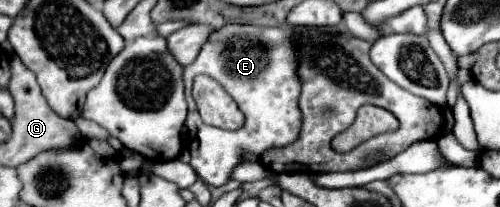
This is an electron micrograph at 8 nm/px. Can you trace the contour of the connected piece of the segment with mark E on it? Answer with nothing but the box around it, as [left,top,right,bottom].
[184,25,300,187]

